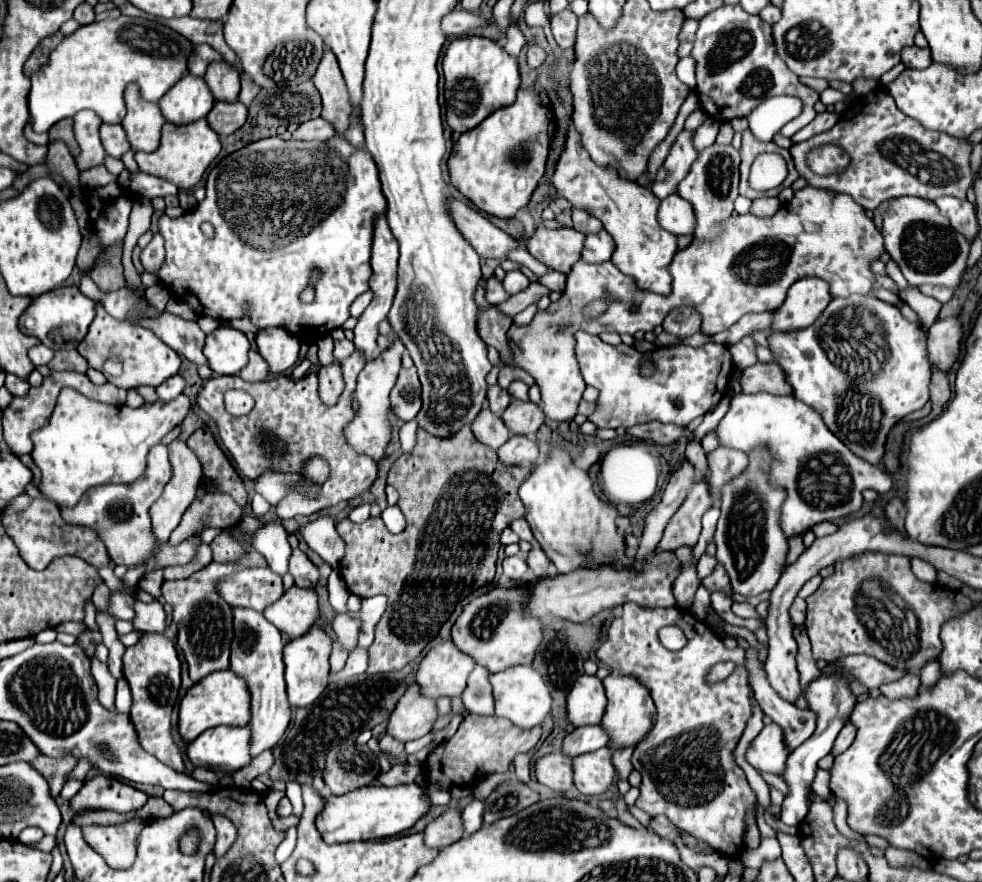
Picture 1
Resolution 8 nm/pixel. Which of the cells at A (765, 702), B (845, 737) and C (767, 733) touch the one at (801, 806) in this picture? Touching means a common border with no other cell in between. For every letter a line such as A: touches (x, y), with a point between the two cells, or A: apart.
A: touches (811, 733)
B: touches (837, 735)
C: touches (785, 764)

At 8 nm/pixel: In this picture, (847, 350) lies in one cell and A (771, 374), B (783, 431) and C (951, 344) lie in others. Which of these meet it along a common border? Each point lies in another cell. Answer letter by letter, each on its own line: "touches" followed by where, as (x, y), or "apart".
A: touches (785, 376)
B: touches (833, 433)
C: touches (926, 351)

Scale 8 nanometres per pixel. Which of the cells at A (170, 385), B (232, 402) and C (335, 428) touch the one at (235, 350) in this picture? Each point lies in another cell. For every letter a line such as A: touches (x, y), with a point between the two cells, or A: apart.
A: apart
B: apart
C: touches (226, 374)

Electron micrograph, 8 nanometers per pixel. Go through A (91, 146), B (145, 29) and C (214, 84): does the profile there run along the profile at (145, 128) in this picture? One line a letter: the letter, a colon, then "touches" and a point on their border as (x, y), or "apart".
A: apart
B: touches (140, 95)
C: apart

